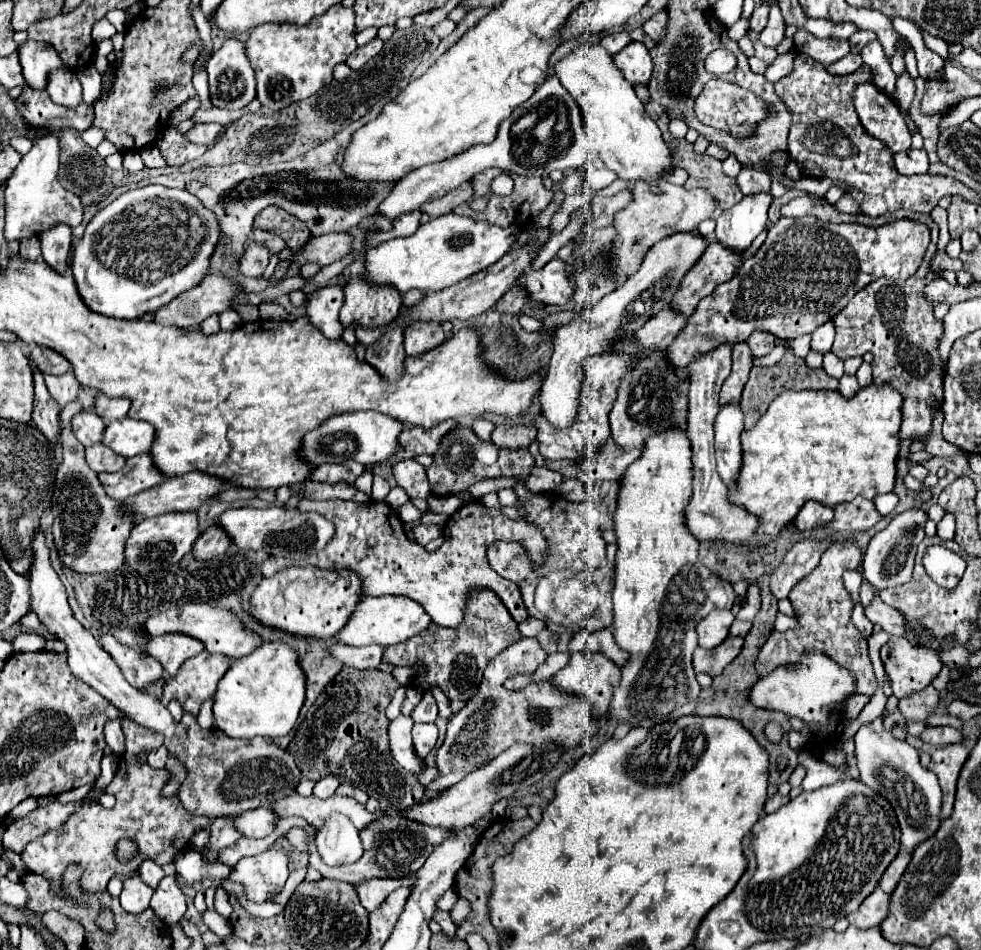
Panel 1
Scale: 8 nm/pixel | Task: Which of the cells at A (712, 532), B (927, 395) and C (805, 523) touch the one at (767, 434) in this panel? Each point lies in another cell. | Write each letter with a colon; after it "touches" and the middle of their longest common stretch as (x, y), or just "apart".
A: touches (749, 513)
B: touches (901, 406)
C: touches (811, 500)

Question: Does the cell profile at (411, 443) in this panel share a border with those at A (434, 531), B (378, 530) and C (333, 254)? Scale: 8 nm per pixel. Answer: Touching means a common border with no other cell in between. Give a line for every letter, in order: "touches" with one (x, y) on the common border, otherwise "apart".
A: apart
B: apart
C: apart

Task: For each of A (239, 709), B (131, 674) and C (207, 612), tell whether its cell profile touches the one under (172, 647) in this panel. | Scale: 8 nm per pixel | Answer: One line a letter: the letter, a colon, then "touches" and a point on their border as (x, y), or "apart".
A: apart
B: touches (155, 659)
C: touches (182, 633)

